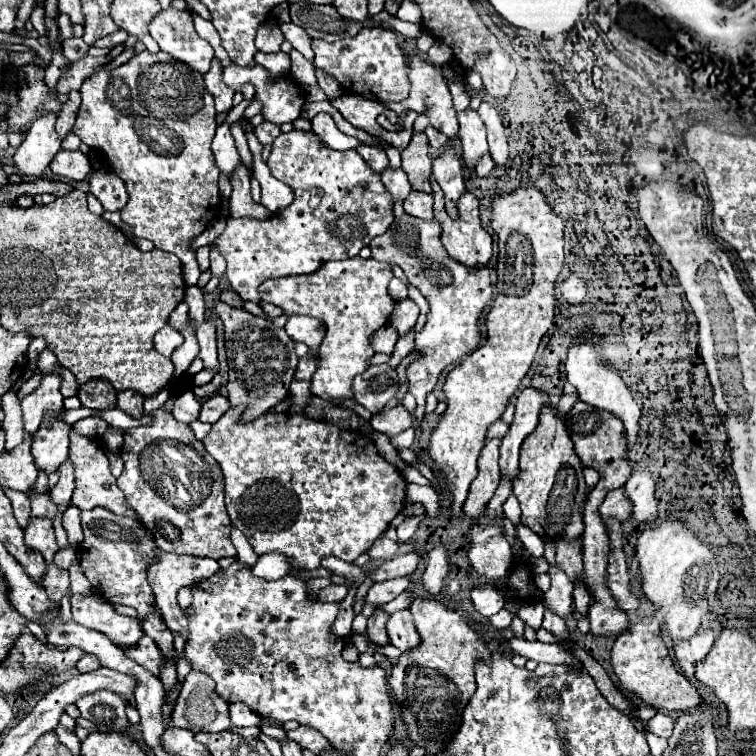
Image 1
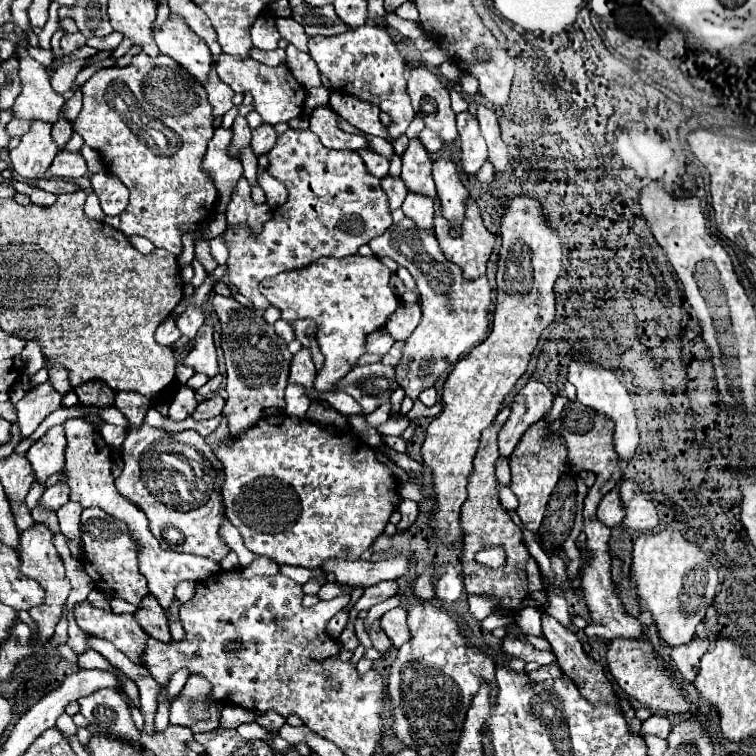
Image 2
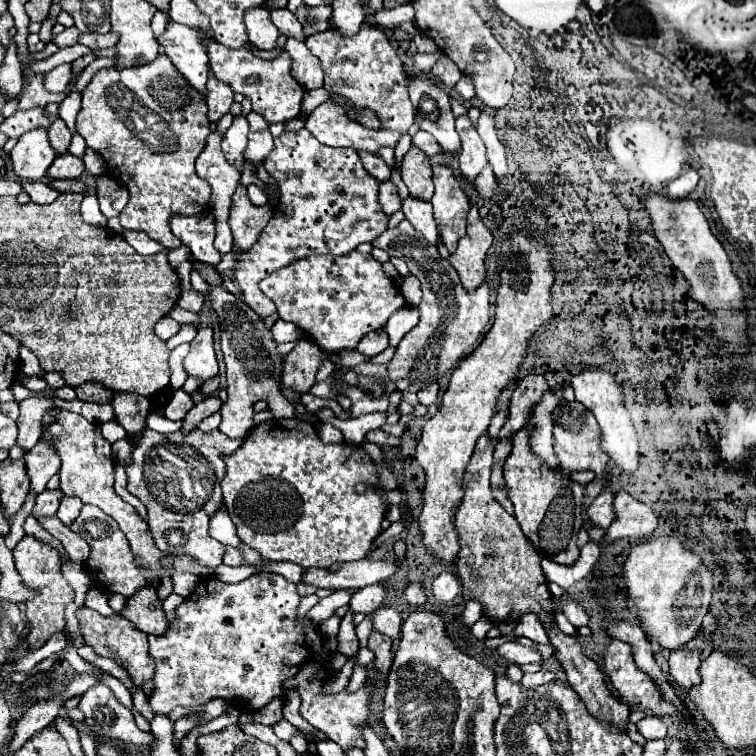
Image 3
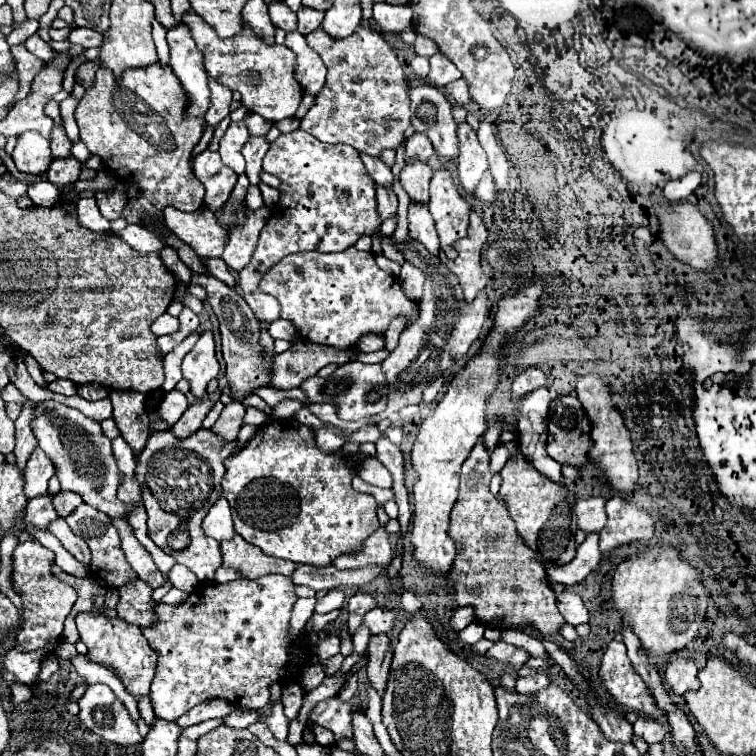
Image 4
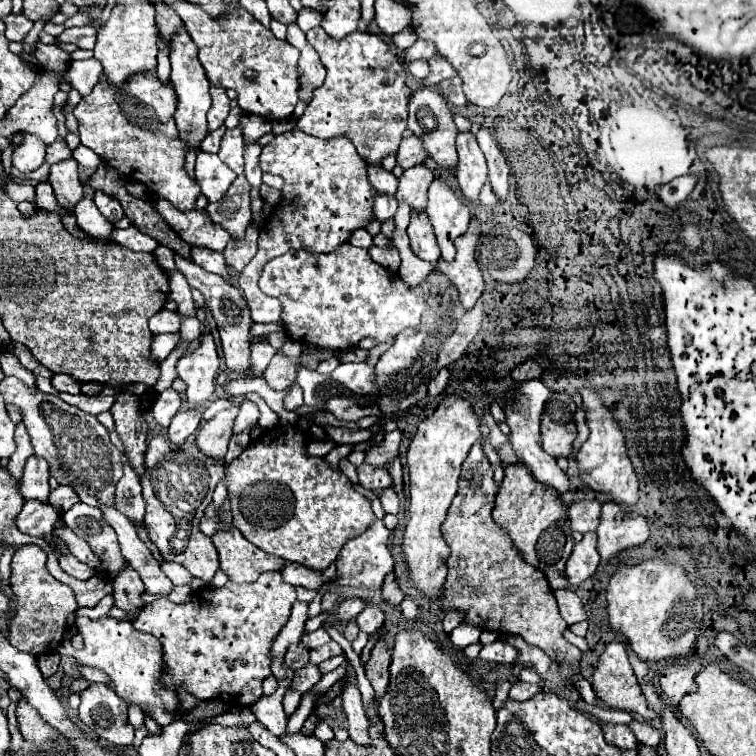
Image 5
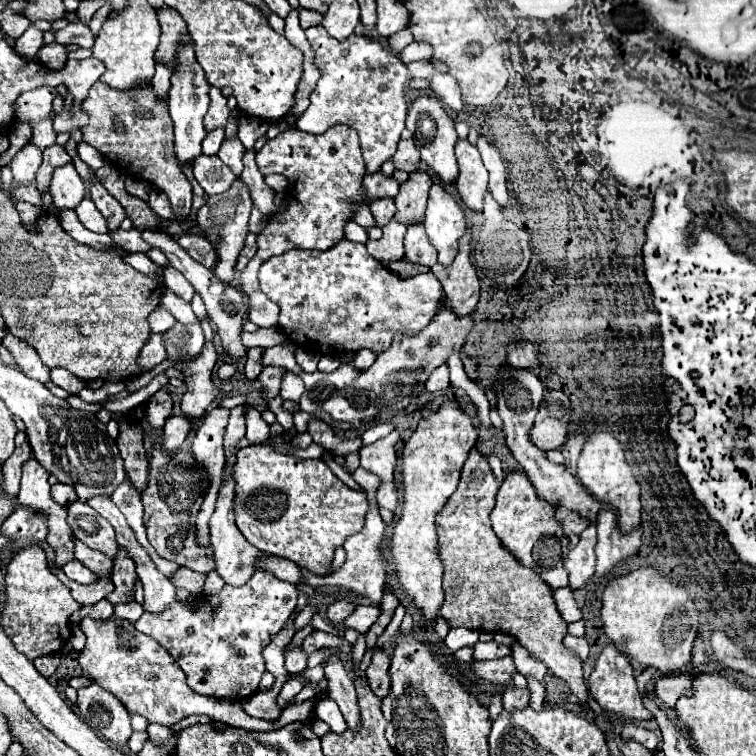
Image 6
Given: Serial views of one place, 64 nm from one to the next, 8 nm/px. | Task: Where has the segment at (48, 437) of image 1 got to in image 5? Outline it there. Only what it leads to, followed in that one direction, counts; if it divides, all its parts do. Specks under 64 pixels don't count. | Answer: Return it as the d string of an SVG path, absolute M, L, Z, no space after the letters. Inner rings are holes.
M32 456L26 462L22 480L20 480L20 492L26 500L40 500L40 502L48 502L48 494L50 494L50 486L48 486L48 478L50 478L50 466L44 458Z

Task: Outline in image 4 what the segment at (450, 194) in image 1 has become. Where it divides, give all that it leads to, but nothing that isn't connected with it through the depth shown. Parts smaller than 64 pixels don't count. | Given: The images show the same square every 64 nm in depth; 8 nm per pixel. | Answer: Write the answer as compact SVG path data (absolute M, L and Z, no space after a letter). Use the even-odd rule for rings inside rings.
M444 168L436 170L432 176L428 208L436 222L440 248L446 252L448 258L456 258L454 242L464 238L466 234L470 204L460 196L450 172Z

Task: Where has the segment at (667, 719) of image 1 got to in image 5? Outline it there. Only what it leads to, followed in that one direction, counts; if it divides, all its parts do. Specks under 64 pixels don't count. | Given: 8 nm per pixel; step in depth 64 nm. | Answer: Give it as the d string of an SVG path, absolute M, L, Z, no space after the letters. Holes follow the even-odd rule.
M638 718L632 720L630 728L632 728L632 732L634 732L634 736L636 736L638 742L644 742L644 744L648 744L652 748L656 748L660 744L660 740L662 740L662 732L658 728L650 726L644 720L638 720Z

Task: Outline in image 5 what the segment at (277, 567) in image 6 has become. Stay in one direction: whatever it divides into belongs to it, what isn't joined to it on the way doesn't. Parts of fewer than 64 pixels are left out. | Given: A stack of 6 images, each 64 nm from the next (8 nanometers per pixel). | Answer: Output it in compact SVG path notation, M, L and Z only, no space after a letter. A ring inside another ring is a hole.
M290 562L288 570L282 570L282 574L284 574L284 580L288 584L292 584L292 586L304 586L304 588L312 588L312 590L318 590L320 586L330 584L330 582L334 582L338 578L334 564L330 564L324 572L316 572L316 570L308 568L308 566Z

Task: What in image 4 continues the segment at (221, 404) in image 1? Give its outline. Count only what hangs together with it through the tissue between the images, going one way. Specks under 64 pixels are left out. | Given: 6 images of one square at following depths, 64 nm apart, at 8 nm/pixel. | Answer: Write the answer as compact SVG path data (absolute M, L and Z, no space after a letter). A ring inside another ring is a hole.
M210 396L204 398L204 400L200 400L200 402L196 402L196 404L192 404L192 406L182 414L182 418L172 426L172 432L174 432L176 436L180 436L180 438L188 438L190 434L194 434L194 432L200 428L204 416L212 410L214 404L216 404L216 402L214 402Z

